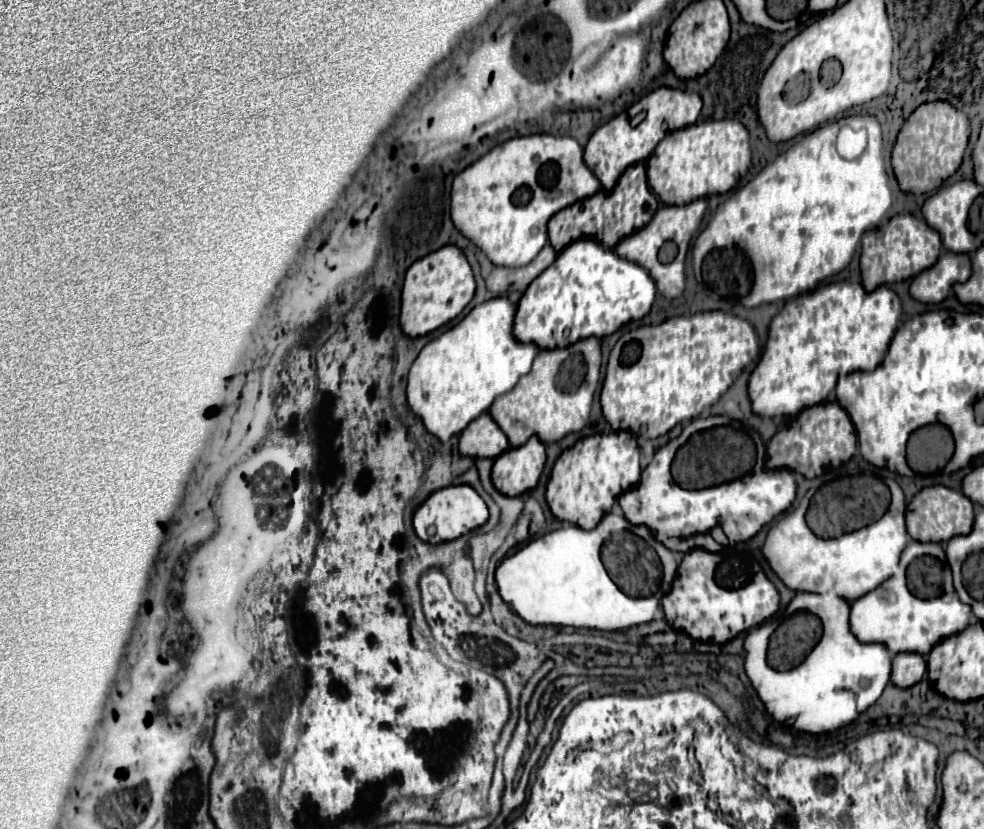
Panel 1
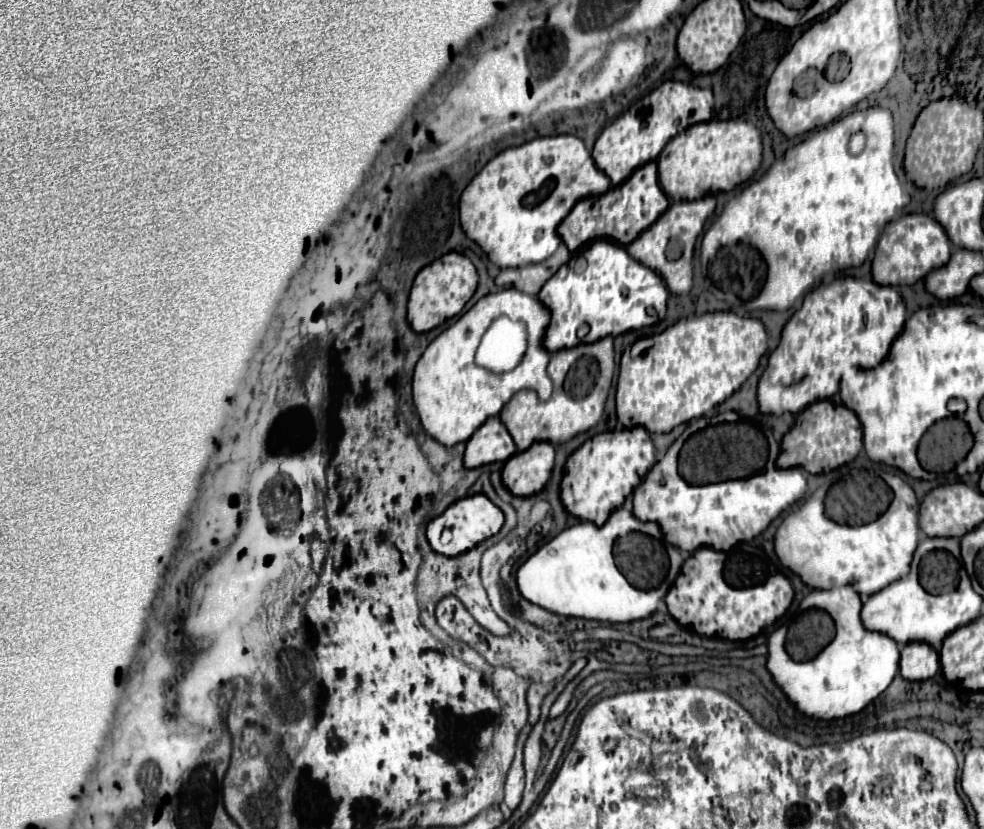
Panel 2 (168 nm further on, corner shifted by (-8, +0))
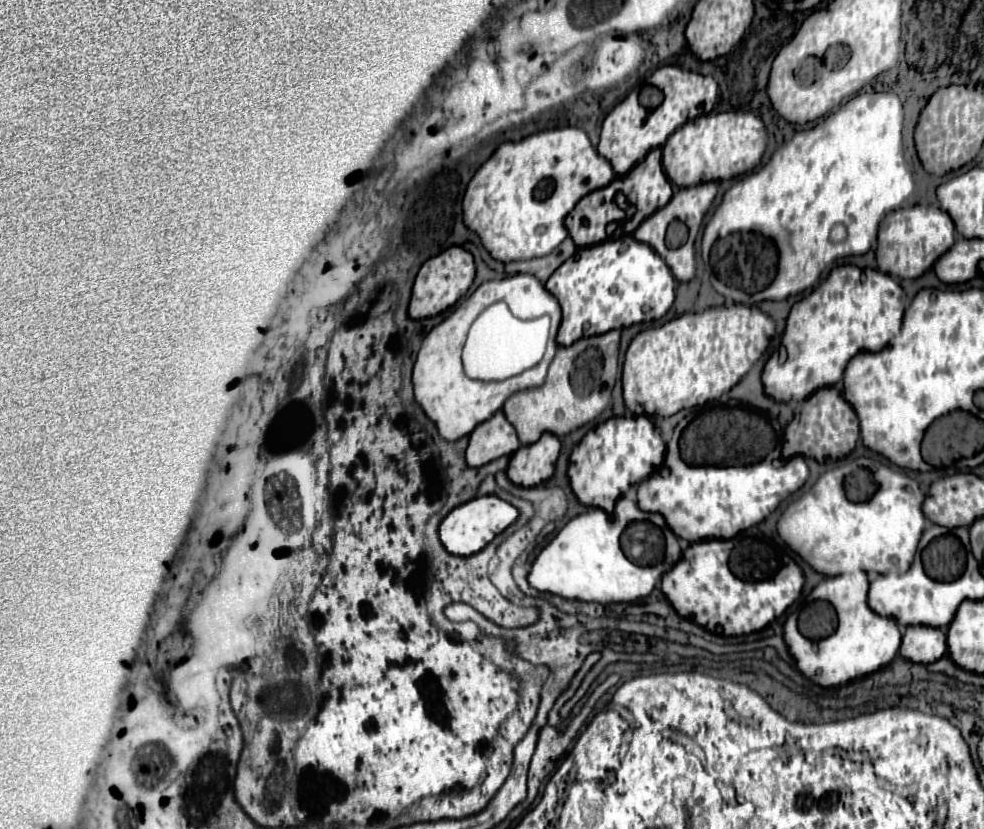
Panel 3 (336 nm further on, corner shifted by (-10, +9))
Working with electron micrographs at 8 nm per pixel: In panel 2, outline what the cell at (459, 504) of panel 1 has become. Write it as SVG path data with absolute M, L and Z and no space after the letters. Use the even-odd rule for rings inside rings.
M472 495L472 497L464 497L452 503L440 517L430 521L426 535L436 553L442 553L446 557L456 557L470 551L472 547L486 541L488 537L496 535L502 525L504 525L504 513L486 495ZM444 531L450 533L450 539L442 537Z

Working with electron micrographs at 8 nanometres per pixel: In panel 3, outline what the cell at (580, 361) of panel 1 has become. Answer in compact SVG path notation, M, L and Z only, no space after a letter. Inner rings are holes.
M610 330L600 336L580 338L572 346L560 346L548 368L546 382L538 388L516 392L504 402L502 412L516 428L522 444L536 442L544 432L564 436L604 412L618 372L618 344L620 330Z

